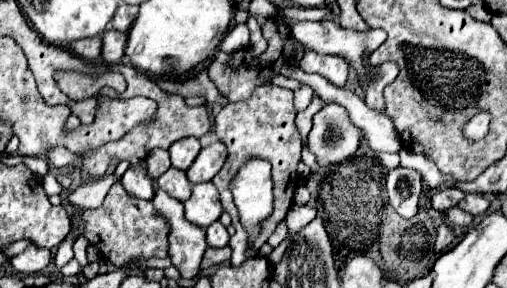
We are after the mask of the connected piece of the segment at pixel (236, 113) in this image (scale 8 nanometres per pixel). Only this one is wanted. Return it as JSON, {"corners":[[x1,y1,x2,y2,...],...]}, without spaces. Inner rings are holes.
{"corners":[[272,84,256,86,256,90,252,92,252,96,248,100,228,102,214,118,214,132,216,132,218,140,228,150,226,162,224,162,222,170,216,174,216,178,212,178,212,182,220,192,222,208,232,216,232,226,236,228,236,234,230,238,230,248,232,248,230,264,232,266,240,266,248,258,246,256,248,244,246,244,246,232,240,228,240,222,236,220,236,208,232,208,232,194,228,192,228,184,230,184,236,168,240,168,240,164,244,164,244,160,248,156,264,156,266,160,270,160,272,180,274,180,274,212,264,222,264,236,260,236,260,240,256,240,256,244,254,244,256,248,262,246,268,240,268,236,274,232,276,224,290,210,290,206,294,202,294,192,298,188,296,168,300,164,300,150,302,150,300,142,302,142,302,138,300,138,300,132,296,128,294,118,296,118,296,110,292,104,292,90,278,88]]}

